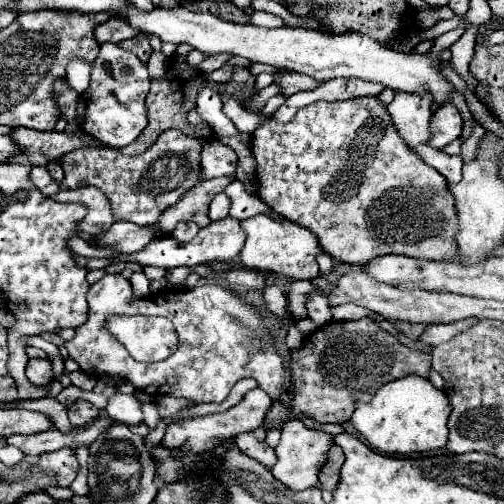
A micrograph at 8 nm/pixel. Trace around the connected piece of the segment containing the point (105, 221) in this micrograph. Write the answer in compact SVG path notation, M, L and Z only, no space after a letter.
M77 188L77 190L61 190L53 196L49 196L55 202L75 202L75 204L83 204L87 208L87 216L83 220L77 222L77 228L81 232L87 234L97 234L103 232L105 228L109 228L109 224L113 224L113 216L111 216L111 204L109 200L105 200L105 196L97 190L97 188Z

